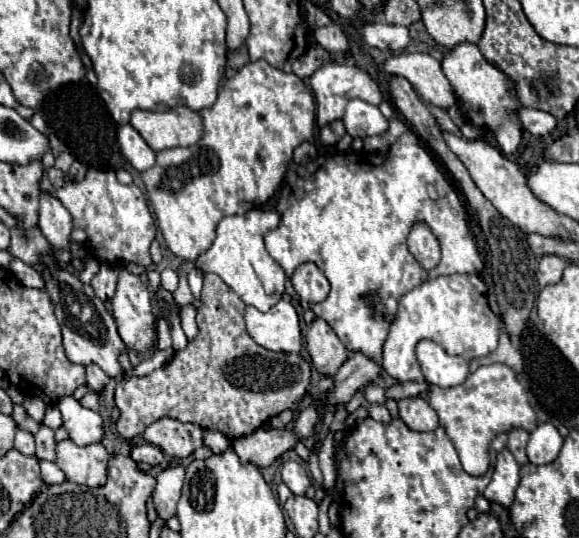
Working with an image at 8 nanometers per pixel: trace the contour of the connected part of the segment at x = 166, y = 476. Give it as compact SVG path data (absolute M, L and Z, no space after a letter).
M170 466L158 474L158 484L154 490L154 506L162 520L176 514L176 504L180 500L180 490L184 482L184 466Z

